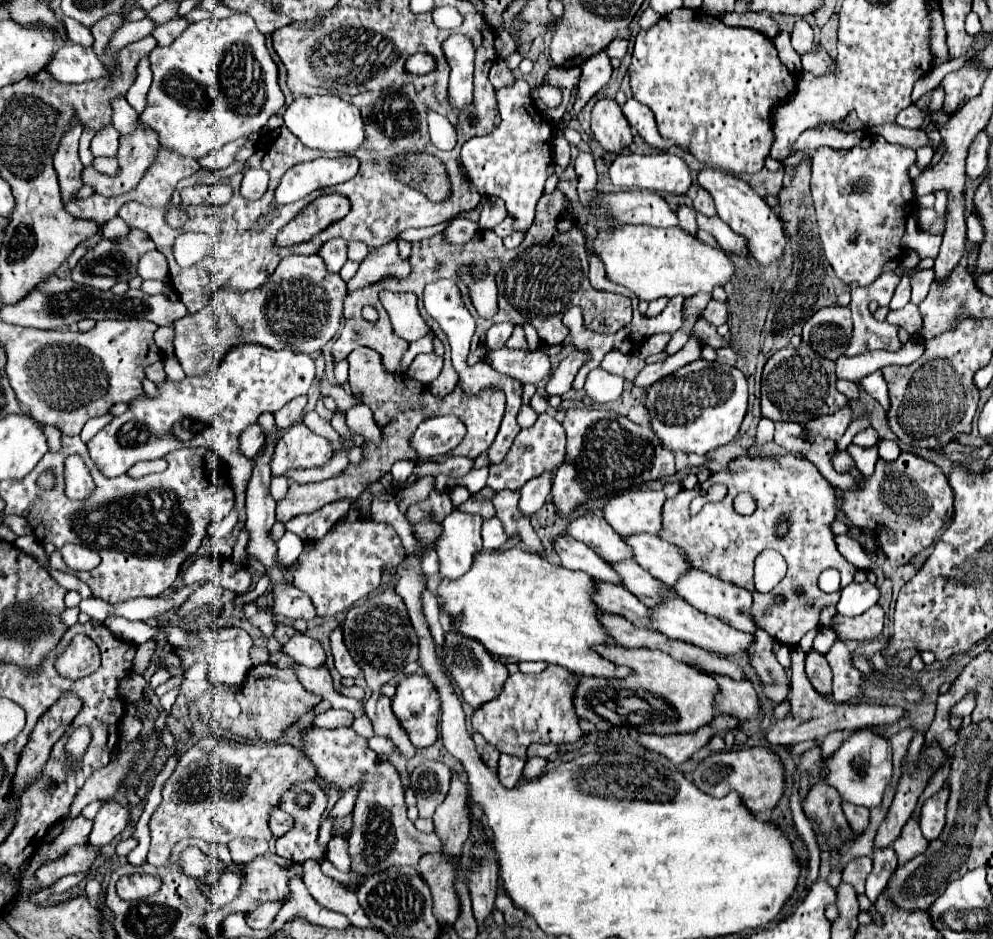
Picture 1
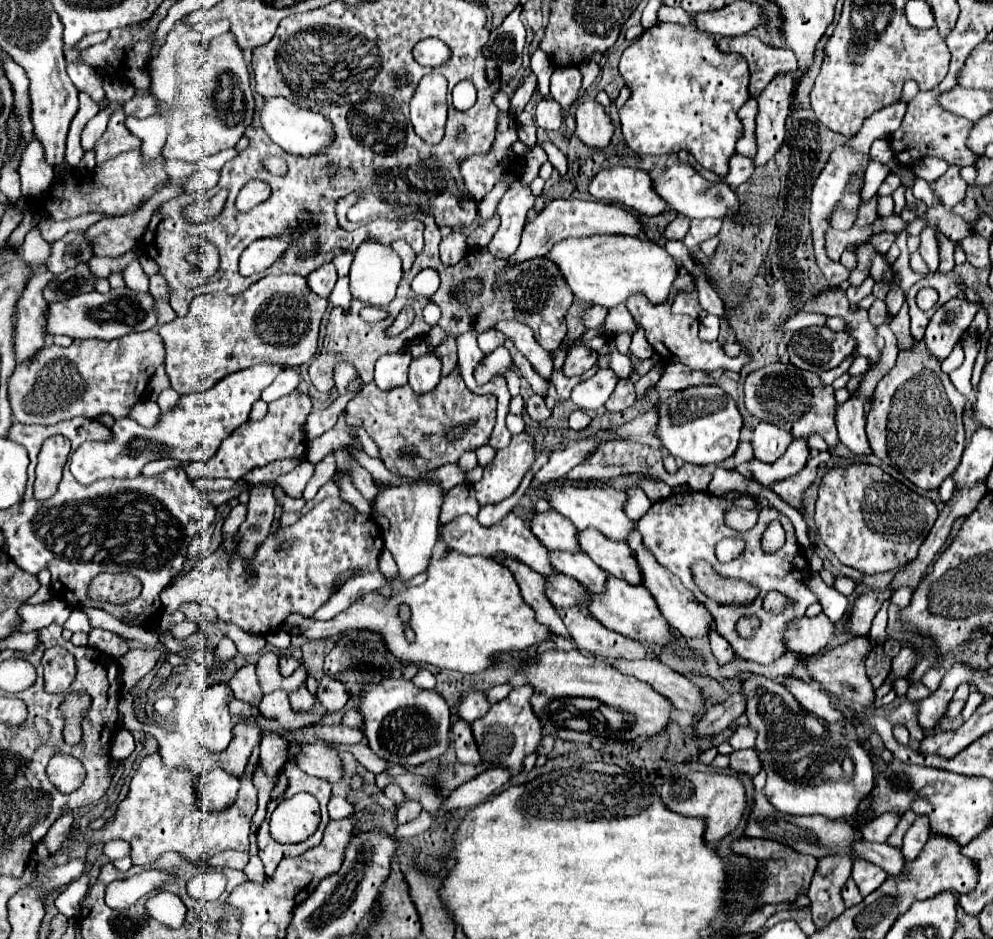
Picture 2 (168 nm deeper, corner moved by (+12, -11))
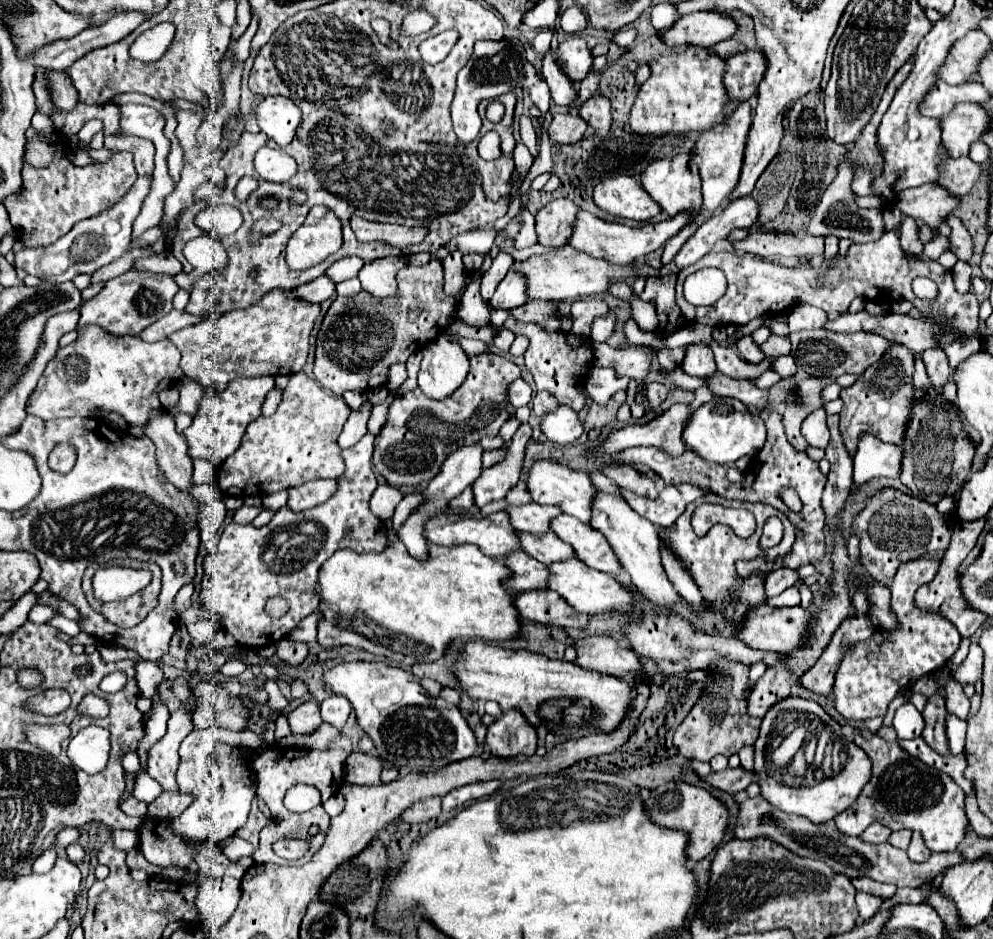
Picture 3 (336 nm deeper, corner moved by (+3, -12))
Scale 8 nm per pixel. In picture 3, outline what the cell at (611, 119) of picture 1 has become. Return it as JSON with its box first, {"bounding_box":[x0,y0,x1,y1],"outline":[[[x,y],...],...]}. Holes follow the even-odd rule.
{"bounding_box":[578,94,612,136],"outline":[[[594,94],[590,96],[586,102],[582,102],[582,106],[578,108],[578,114],[594,128],[594,132],[598,136],[606,136],[612,124],[612,116],[610,116],[610,100],[602,94]]]}

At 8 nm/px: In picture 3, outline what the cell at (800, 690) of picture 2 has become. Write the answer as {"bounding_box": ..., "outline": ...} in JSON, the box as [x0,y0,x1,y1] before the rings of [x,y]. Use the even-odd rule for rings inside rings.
{"bounding_box":[834,730,968,852],"outline":[[[858,730],[852,732],[852,738],[854,744],[868,754],[872,762],[872,776],[854,806],[834,818],[838,830],[848,836],[860,836],[872,822],[880,822],[892,832],[904,828],[920,832],[930,852],[952,852],[958,848],[968,828],[962,788],[944,772],[938,772],[910,756],[898,742],[886,742],[880,736],[864,740]]]}

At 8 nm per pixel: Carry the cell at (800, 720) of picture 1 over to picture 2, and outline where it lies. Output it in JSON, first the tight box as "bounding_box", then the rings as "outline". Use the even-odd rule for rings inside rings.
{"bounding_box":[731,749,761,775],"outline":[[[743,749],[731,753],[731,767],[735,771],[743,771],[749,775],[757,775],[761,771],[761,759],[757,759],[757,749]]]}

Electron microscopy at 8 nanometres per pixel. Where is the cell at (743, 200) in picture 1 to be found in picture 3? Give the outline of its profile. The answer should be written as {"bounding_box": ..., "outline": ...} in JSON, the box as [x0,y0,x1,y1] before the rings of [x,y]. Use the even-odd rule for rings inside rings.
{"bounding_box":[640,154,700,216],"outline":[[[678,154],[672,158],[662,158],[662,160],[654,160],[652,164],[648,164],[642,174],[640,174],[640,186],[648,192],[648,196],[668,214],[674,216],[680,210],[698,210],[700,208],[700,176],[698,176],[698,166],[694,162],[690,162],[688,154]]]}

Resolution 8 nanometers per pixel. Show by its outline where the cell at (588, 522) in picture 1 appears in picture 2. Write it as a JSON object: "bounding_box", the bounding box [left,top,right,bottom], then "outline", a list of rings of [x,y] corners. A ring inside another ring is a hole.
{"bounding_box":[529,511,581,551],"outline":[[[557,511],[535,513],[529,527],[551,551],[581,551],[581,547],[577,547],[577,527]]]}

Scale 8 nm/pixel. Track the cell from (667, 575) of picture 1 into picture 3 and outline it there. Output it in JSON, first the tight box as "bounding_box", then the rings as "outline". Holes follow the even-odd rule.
{"bounding_box":[550,514,620,576],"outline":[[[568,514],[556,516],[554,520],[550,520],[550,526],[560,540],[574,548],[576,558],[582,560],[586,566],[608,572],[612,576],[620,574],[620,562],[600,532]]]}

